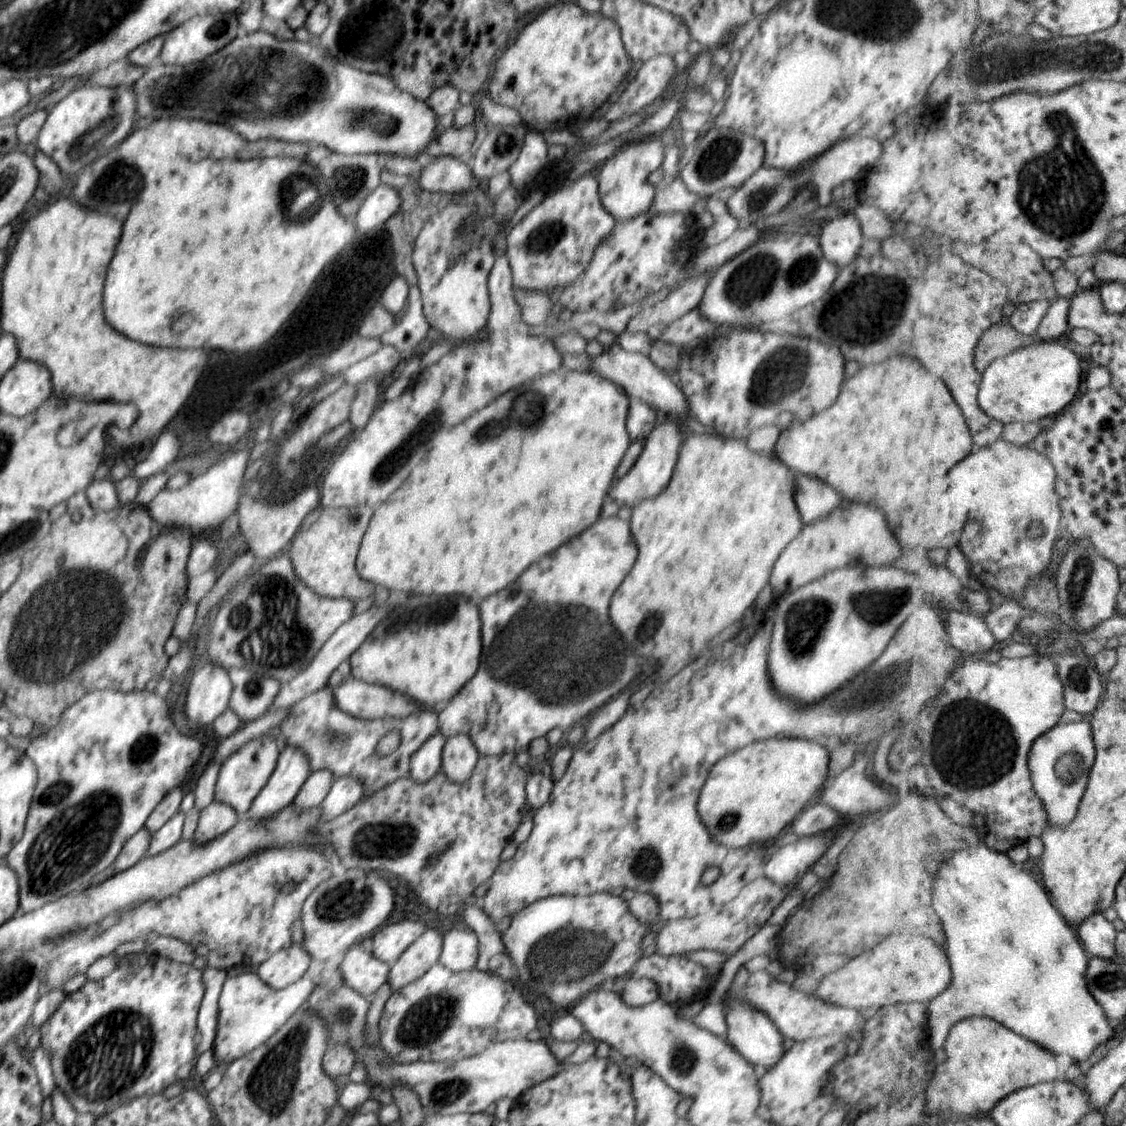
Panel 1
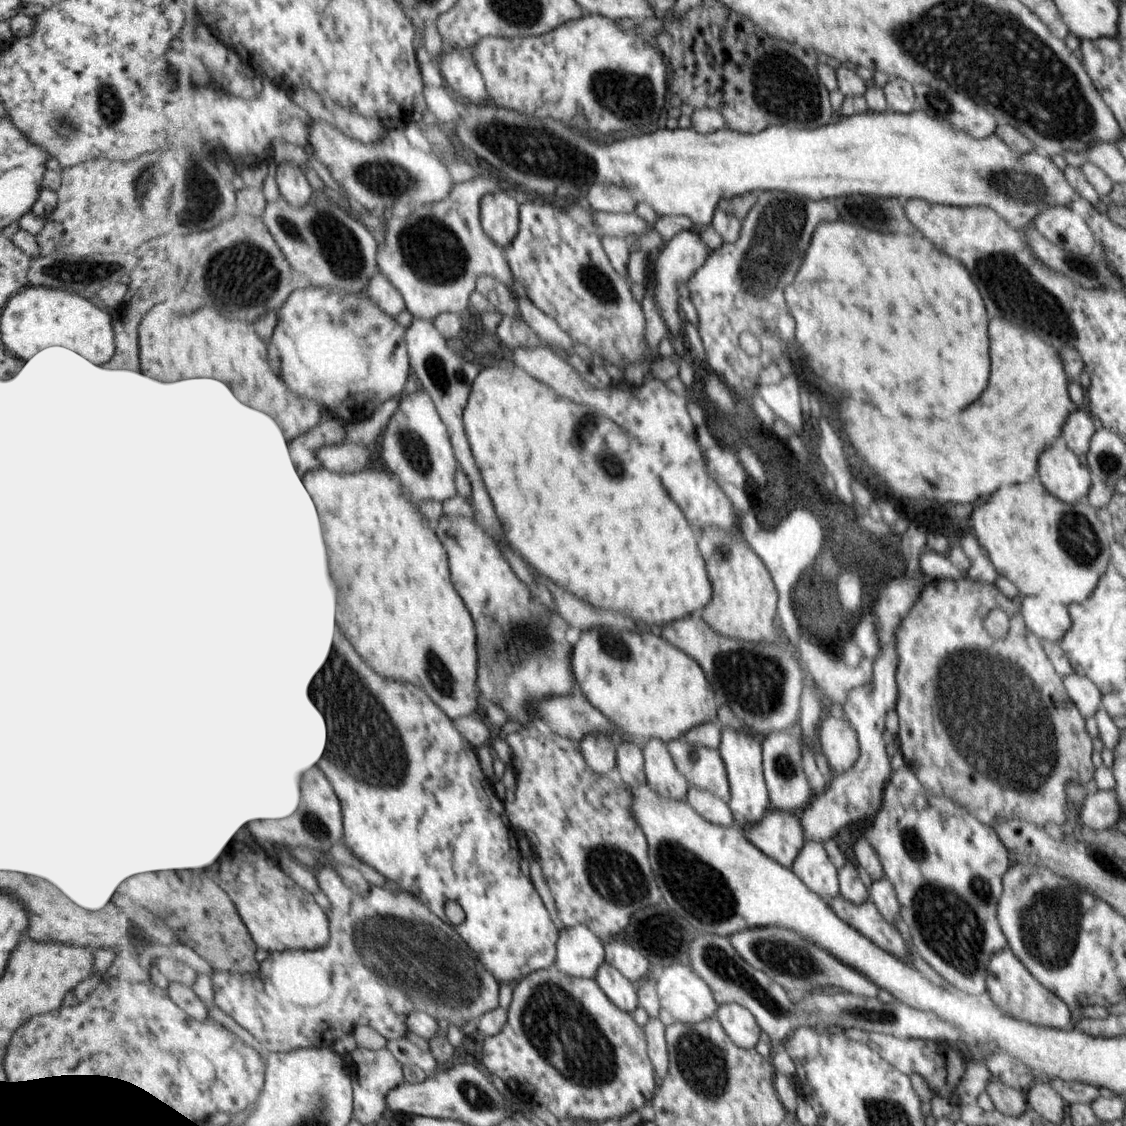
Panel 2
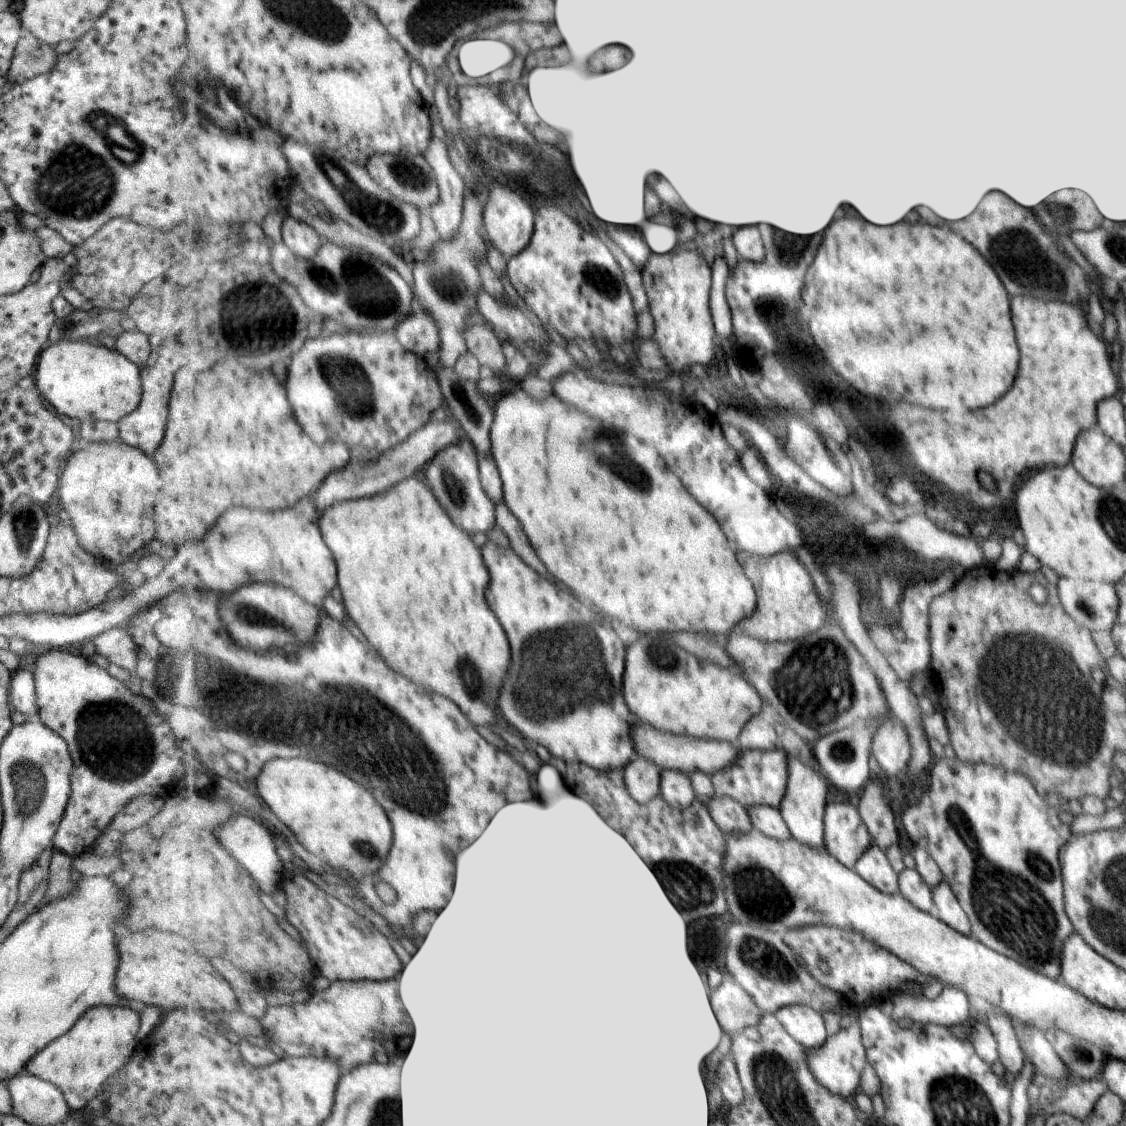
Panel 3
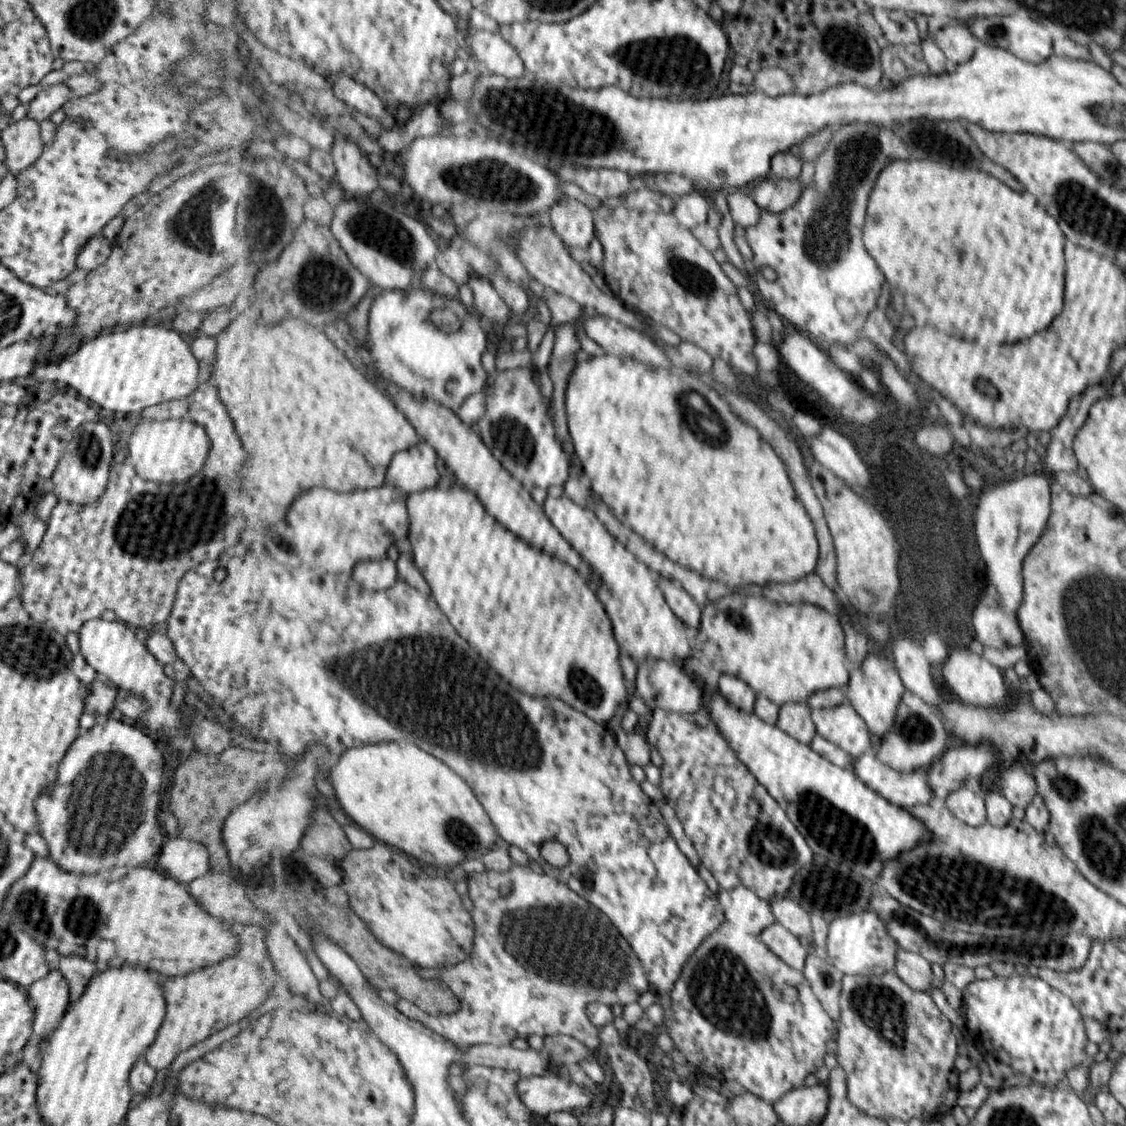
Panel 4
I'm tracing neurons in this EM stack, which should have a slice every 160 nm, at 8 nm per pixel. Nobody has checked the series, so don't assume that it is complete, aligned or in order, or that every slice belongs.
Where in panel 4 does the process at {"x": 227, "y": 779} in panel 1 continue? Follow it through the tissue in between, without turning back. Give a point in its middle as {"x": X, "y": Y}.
{"x": 904, "y": 790}

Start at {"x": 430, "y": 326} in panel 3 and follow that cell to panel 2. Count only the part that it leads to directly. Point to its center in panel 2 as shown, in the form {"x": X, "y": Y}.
{"x": 383, "y": 293}

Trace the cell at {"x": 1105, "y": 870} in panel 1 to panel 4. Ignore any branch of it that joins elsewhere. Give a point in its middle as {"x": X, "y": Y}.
{"x": 7, "y": 705}

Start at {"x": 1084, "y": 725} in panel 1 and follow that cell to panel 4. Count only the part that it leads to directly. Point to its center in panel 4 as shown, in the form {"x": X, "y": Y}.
{"x": 100, "y": 813}

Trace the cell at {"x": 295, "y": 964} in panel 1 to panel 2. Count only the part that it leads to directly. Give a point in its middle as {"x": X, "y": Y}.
{"x": 742, "y": 1027}

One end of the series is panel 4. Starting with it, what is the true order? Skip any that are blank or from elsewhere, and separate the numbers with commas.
4, 2, 3, 1

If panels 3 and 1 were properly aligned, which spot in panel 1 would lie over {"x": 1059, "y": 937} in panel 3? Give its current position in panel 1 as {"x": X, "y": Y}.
{"x": 28, "y": 866}

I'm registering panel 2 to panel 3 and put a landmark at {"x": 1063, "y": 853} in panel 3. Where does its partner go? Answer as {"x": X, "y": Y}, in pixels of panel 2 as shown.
{"x": 1003, "y": 868}

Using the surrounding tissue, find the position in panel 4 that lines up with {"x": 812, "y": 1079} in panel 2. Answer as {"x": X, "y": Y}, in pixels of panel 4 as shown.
{"x": 984, "y": 1016}

